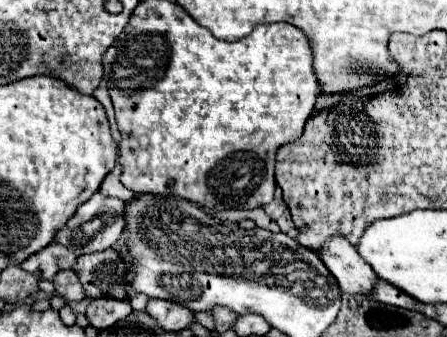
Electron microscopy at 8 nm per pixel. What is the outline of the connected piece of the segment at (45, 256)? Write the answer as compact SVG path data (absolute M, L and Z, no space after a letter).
M51 243L43 247L37 255L27 257L21 267L31 275L35 275L37 279L53 279L57 271L71 269L75 261L77 261L75 253L71 253L67 247L59 243Z

